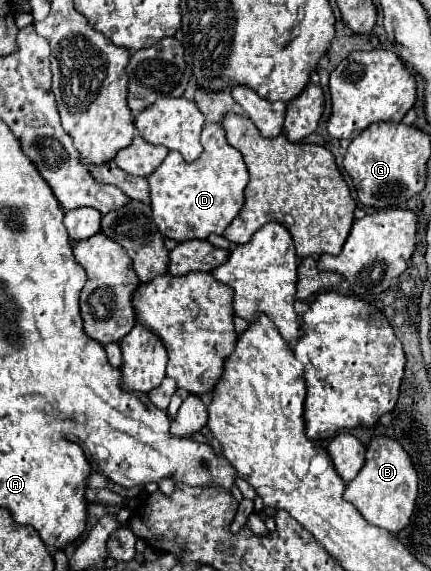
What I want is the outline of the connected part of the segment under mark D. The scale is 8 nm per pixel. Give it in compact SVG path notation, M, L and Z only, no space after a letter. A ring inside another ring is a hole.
M207 123L201 133L203 157L185 163L177 151L169 151L165 161L147 177L153 221L159 231L175 241L207 239L209 233L223 235L227 225L243 207L243 189L249 181L241 153L225 139L223 127Z

